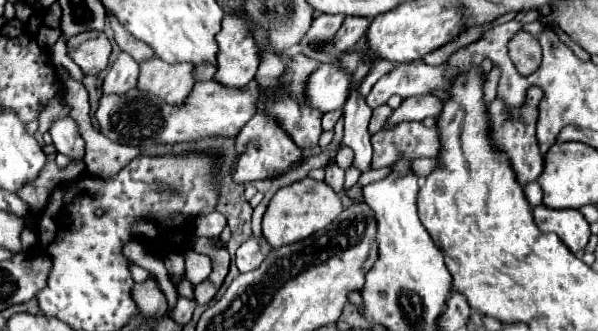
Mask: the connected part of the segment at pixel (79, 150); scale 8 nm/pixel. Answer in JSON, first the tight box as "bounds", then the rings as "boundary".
{"bounds":[48,116,84,160],"boundary":[[[66,116],[66,118],[56,120],[48,132],[58,152],[72,156],[76,160],[84,158],[84,138],[80,136],[80,128],[74,118]]]}

